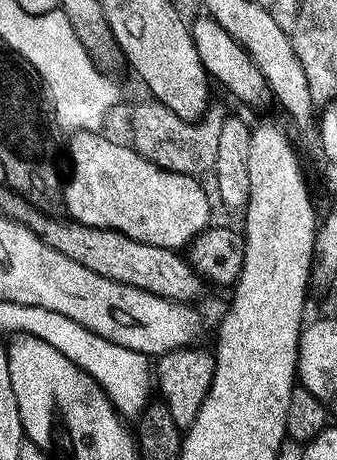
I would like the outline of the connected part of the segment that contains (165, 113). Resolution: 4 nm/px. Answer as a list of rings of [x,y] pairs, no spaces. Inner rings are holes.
[[[154,98],[139,101],[131,112],[131,144],[149,162],[177,174],[202,176],[210,173],[219,148],[219,135],[225,112],[212,105],[196,122],[183,121]]]

